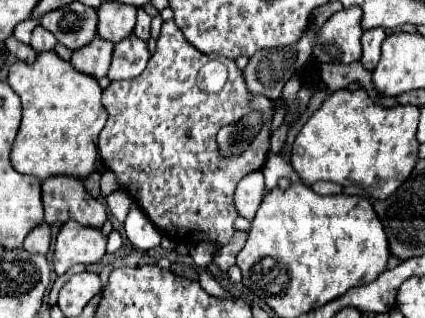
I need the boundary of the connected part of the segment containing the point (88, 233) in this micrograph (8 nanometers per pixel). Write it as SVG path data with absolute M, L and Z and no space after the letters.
M67 221L55 243L55 253L53 253L53 265L55 273L63 275L67 273L73 265L91 265L101 261L105 255L105 245L107 245L107 235L101 233L101 229L95 227L85 227L77 221Z

